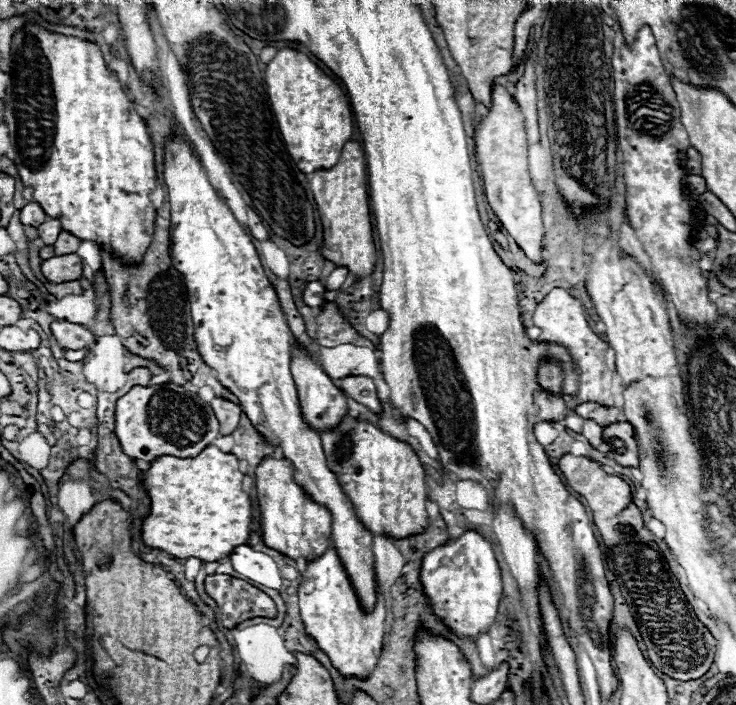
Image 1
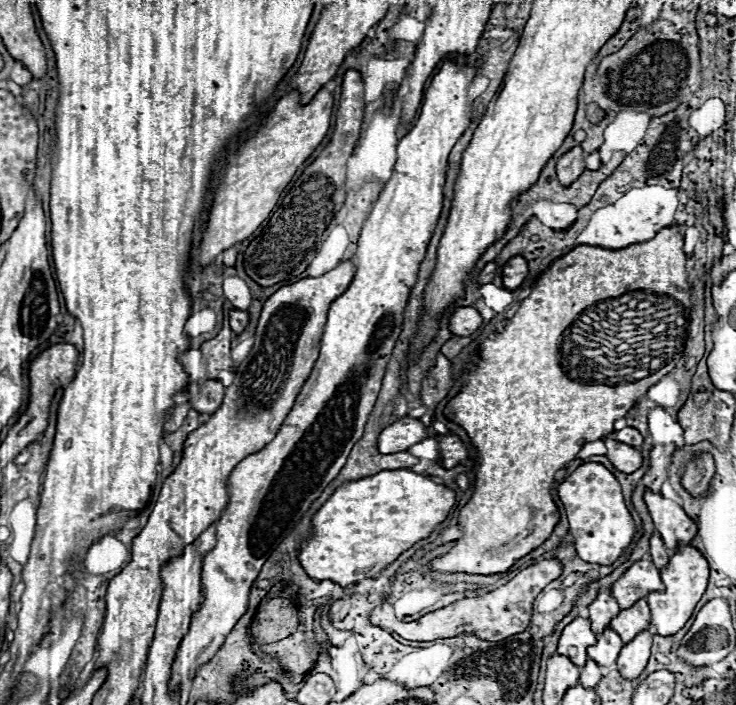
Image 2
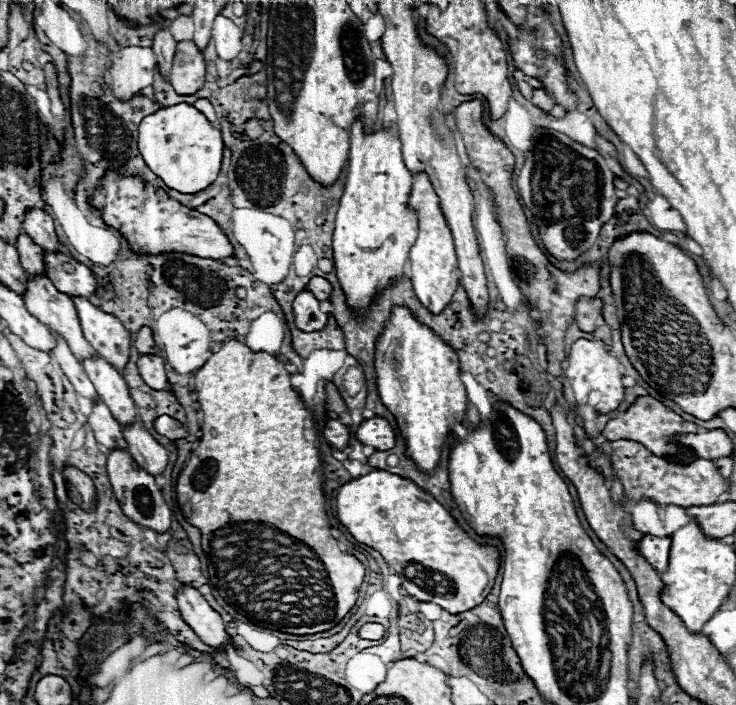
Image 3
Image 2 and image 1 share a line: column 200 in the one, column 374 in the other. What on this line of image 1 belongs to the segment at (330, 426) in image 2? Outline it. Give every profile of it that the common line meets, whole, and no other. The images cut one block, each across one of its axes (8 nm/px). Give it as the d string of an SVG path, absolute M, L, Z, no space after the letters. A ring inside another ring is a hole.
M330 544L320 558L306 564L302 572L302 582L298 586L300 616L304 620L306 632L318 642L318 646L330 656L332 664L344 676L366 678L378 664L384 642L384 620L386 620L386 598L378 588L376 604L370 612L360 606L356 590L350 582L346 568L340 562L336 548Z

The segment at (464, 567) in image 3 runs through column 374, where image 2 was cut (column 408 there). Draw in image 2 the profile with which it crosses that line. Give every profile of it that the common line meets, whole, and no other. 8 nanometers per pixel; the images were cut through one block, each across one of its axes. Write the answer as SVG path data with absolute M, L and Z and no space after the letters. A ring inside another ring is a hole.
M404 468L382 470L374 476L342 484L328 498L328 502L312 518L314 526L312 536L302 542L298 558L302 562L302 568L314 580L332 580L344 588L350 584L358 584L364 578L374 578L390 562L398 560L400 554L410 550L416 542L426 540L432 534L432 530L448 518L448 512L452 510L454 504L456 504L454 490L432 482L430 476L422 476Z

